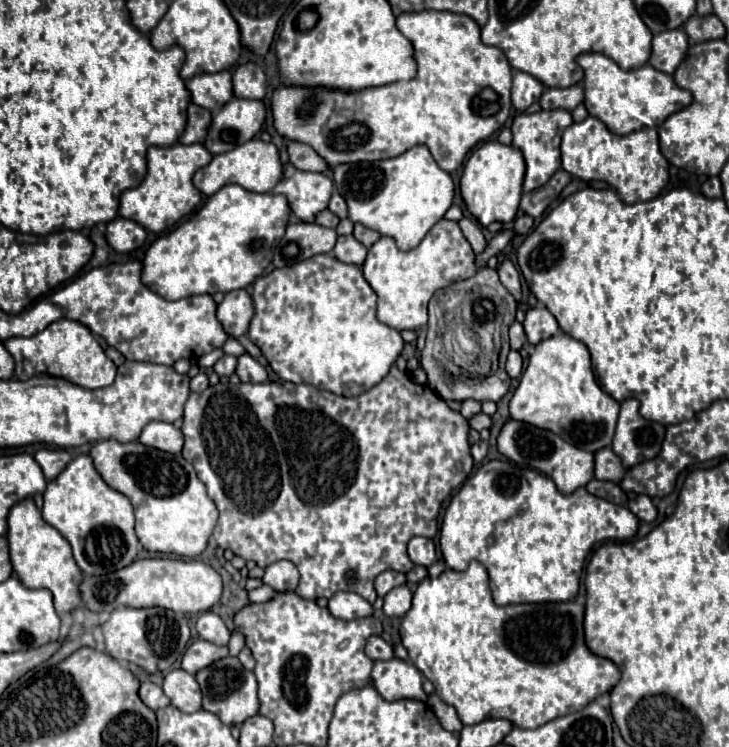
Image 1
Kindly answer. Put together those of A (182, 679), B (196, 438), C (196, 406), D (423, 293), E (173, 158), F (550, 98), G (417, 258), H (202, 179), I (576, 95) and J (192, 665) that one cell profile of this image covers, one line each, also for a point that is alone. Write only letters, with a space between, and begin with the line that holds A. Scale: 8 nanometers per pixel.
A
B C
D G
E
F I
H
J

